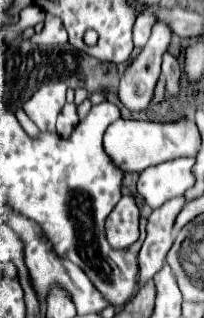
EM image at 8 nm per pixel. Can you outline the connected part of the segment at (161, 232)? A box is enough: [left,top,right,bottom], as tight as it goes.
[138,198,184,286]

